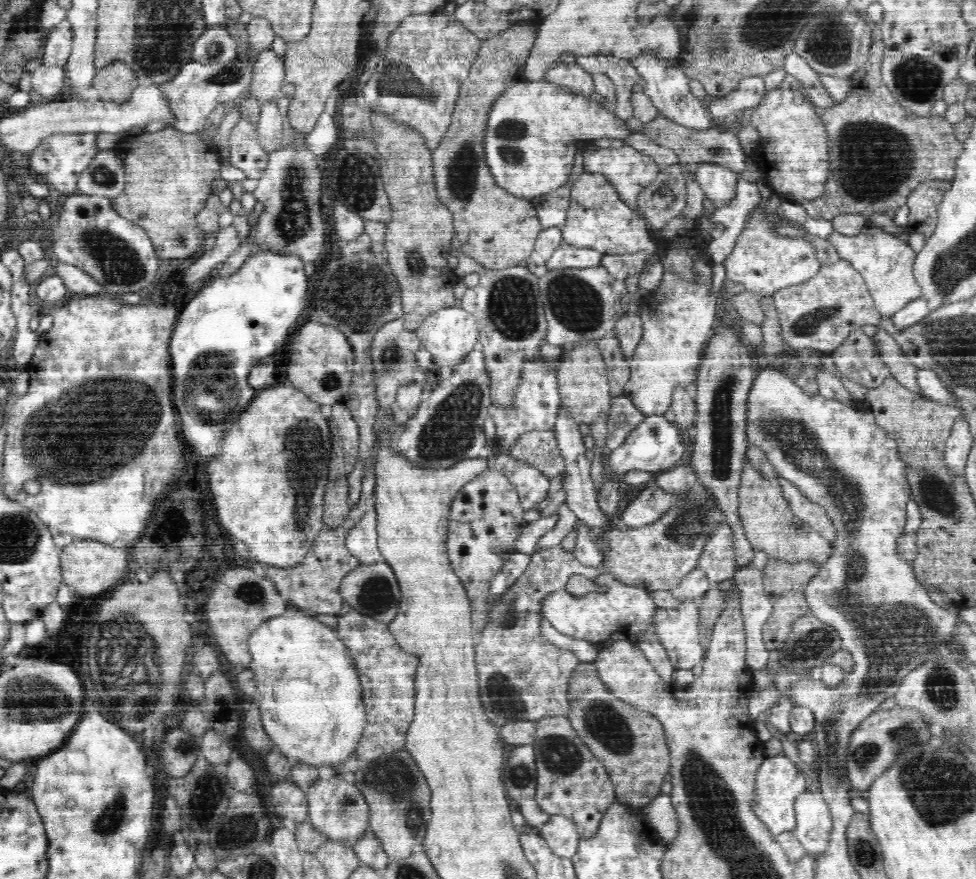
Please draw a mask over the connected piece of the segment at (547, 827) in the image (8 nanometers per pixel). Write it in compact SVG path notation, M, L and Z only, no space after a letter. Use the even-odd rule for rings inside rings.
M551 815L550 821L537 829L550 850L565 859L571 859L575 855L582 839L576 830L576 824L562 815Z

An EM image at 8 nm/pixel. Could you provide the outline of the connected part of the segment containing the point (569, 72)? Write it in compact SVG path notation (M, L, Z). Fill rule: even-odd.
M559 60L546 72L545 80L572 89L572 91L579 92L582 95L590 96L594 94L593 75L582 70L577 63L566 66Z

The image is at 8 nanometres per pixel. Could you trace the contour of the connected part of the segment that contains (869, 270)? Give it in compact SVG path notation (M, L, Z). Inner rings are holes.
M869 224L856 236L844 236L832 231L826 239L834 245L841 259L847 259L859 271L880 316L891 318L910 302L922 298L920 285L916 284L916 277L912 274L913 259L917 255L909 244L904 244L896 236Z

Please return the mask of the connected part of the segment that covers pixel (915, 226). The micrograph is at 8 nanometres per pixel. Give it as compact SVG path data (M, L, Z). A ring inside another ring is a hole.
M929 180L916 186L907 200L909 208L908 230L918 230L927 241L932 236L938 218L938 205L950 183L946 180Z

